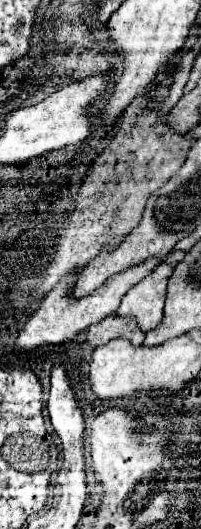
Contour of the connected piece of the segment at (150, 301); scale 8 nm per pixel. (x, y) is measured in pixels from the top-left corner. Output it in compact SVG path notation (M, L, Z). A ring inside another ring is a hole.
M176 250L174 256L164 260L152 274L148 274L144 280L140 280L136 286L132 286L126 296L122 298L122 304L118 308L120 316L132 316L138 320L138 326L148 332L150 328L156 328L164 318L164 300L166 300L166 284L170 274L174 272L174 266L182 262L184 252Z

